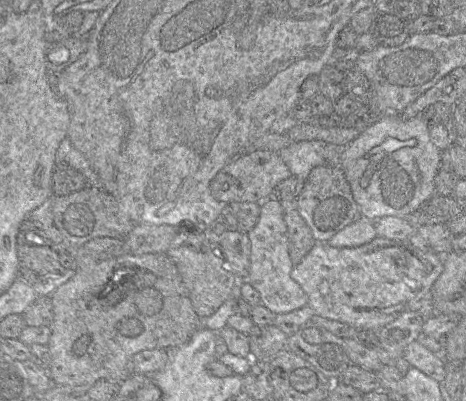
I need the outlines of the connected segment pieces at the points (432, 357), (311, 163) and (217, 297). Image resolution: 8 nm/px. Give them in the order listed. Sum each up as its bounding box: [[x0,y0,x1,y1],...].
[[402,341,446,384],[278,140,328,180],[166,240,240,318]]

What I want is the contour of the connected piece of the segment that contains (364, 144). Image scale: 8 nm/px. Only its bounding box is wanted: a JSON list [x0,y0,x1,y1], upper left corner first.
[340,113,442,219]

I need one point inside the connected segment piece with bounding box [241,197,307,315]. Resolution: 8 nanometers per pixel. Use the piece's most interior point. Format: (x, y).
(270, 269)

